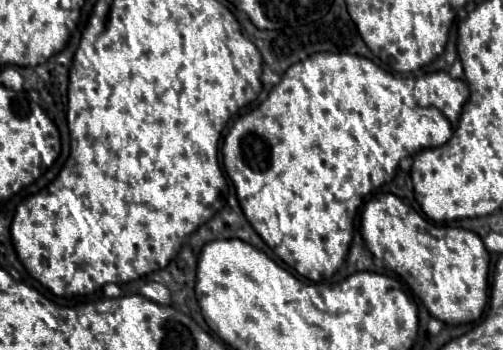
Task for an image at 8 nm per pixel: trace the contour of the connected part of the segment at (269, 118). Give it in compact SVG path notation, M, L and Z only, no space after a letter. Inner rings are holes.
M313 53L309 55L305 61L299 61L295 65L291 65L281 81L269 91L267 99L261 101L253 111L241 115L233 127L229 129L225 141L223 141L223 165L225 171L229 175L229 179L235 185L237 191L237 199L239 205L247 217L247 221L251 223L251 227L261 235L261 239L289 265L293 267L299 275L303 275L305 279L313 281L313 283L321 283L325 279L329 279L345 261L351 239L353 239L353 217L357 213L357 209L361 207L361 203L365 201L367 195L371 195L375 189L379 189L383 183L391 181L397 165L403 157L409 157L417 151L429 149L429 147L437 147L437 145L445 145L445 141L449 141L449 137L453 135L453 125L457 127L457 119L459 113L463 109L463 103L469 99L469 87L463 79L453 79L449 77L449 73L445 71L437 71L437 73L429 73L423 77L397 77L395 73L389 73L385 69L381 69L379 65L375 65L371 59L365 59L361 55L351 55L351 53Z

